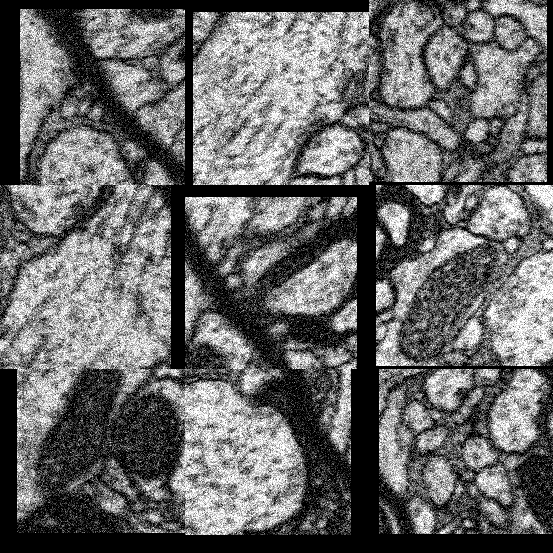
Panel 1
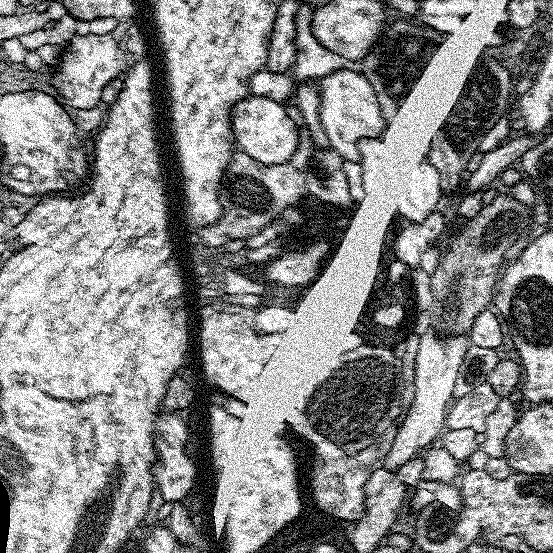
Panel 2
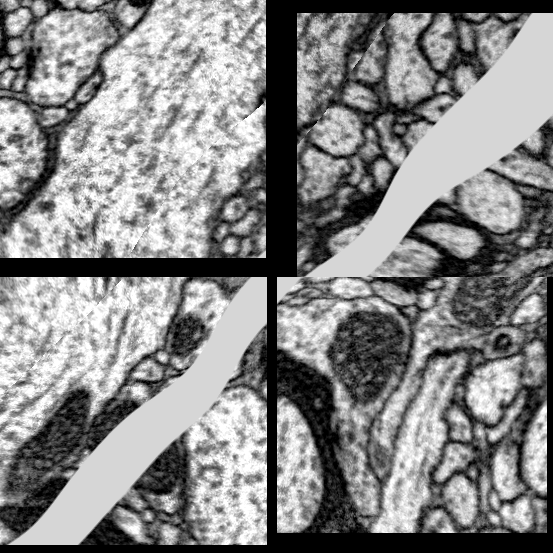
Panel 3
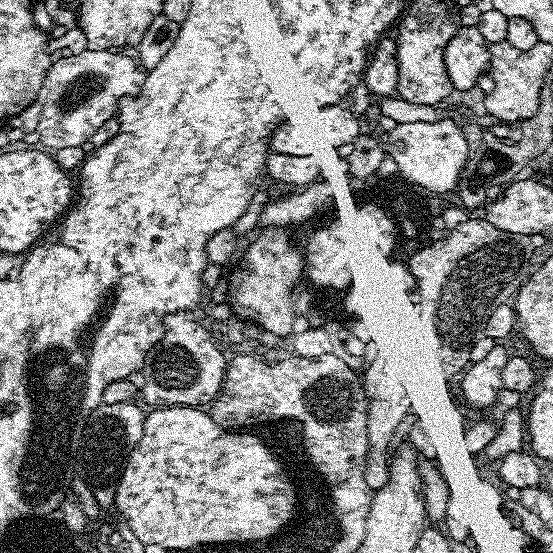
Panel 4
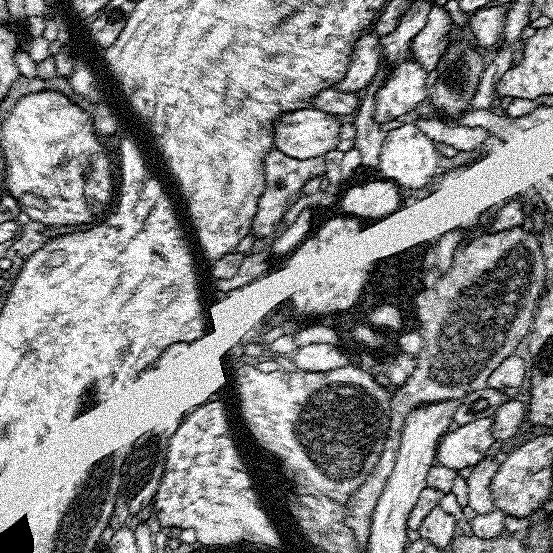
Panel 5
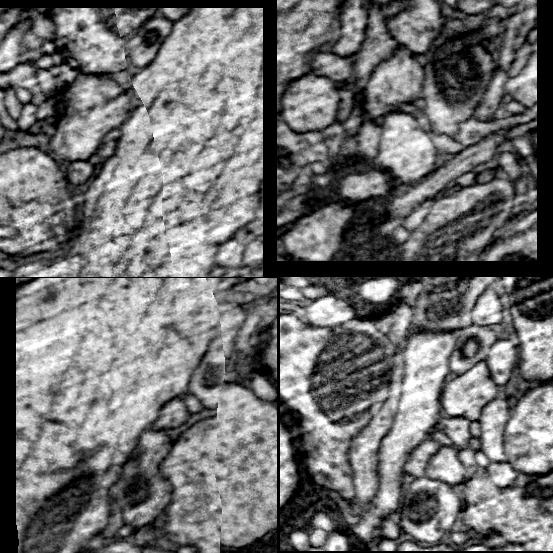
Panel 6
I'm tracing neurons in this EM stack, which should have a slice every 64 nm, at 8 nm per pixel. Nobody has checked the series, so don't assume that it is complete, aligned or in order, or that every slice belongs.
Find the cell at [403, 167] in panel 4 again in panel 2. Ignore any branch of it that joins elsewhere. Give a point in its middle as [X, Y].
[416, 190]

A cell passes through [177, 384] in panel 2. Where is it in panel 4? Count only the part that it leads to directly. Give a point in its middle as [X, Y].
[120, 391]

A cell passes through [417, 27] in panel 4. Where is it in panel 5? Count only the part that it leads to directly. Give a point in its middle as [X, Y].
[402, 92]

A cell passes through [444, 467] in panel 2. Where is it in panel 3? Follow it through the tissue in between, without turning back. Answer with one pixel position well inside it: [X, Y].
[461, 498]

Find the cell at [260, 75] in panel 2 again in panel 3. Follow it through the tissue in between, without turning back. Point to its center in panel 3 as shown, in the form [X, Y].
[363, 98]

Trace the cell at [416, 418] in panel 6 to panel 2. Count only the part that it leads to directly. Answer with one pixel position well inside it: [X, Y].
[438, 362]

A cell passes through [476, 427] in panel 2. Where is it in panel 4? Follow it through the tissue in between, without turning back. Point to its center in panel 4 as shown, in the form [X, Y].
[480, 389]

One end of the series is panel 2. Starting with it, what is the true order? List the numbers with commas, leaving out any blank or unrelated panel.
2, 6, 5, 3, 1, 4

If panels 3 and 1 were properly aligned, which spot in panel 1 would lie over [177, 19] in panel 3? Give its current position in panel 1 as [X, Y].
[215, 82]

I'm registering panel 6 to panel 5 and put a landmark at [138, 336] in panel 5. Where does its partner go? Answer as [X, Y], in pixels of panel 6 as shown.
[129, 388]

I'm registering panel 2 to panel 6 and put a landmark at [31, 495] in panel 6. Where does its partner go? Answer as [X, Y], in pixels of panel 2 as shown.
[77, 481]

